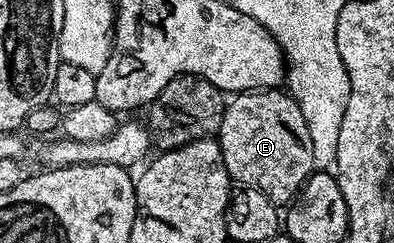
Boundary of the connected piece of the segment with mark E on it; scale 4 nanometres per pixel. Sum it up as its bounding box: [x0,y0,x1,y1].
[218,88,314,208]

